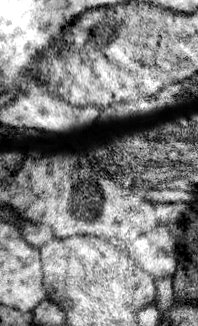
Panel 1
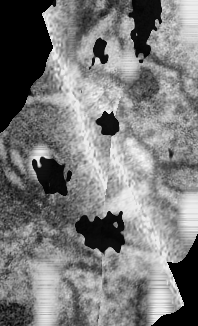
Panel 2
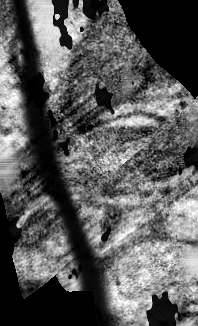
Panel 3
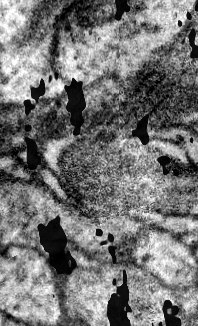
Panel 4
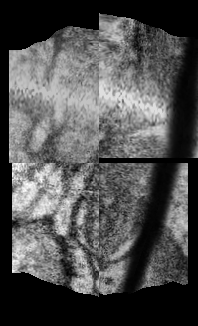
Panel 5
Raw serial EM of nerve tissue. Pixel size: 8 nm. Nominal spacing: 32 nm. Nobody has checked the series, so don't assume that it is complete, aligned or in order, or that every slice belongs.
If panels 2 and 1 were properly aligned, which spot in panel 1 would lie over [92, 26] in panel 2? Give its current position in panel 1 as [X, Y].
[174, 260]

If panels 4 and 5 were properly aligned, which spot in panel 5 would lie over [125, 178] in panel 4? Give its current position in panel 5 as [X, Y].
[109, 197]

